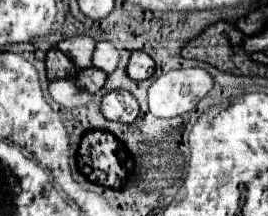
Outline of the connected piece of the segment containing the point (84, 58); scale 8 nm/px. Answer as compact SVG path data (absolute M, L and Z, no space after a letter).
M77 35L77 37L67 37L63 39L57 49L61 49L67 57L71 57L71 61L79 67L79 69L85 69L91 63L91 57L93 57L93 51L95 51L95 39L93 37L87 37L87 35Z

